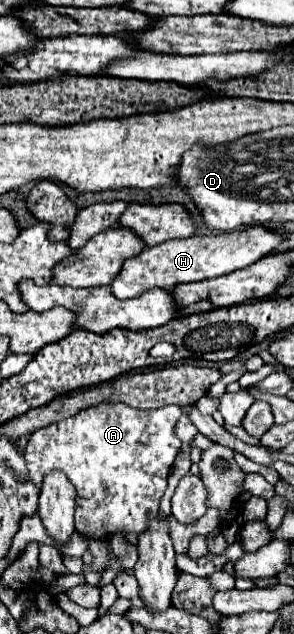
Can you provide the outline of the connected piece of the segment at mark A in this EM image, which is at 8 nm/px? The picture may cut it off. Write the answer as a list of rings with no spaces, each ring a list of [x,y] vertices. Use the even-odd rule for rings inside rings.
[[[97,404],[85,408],[73,418],[49,424],[29,436],[23,456],[31,482],[41,488],[47,472],[63,472],[77,488],[75,528],[87,538],[115,532],[141,534],[159,514],[169,470],[181,450],[175,434],[179,418],[181,408],[177,406],[137,410],[127,404]]]

